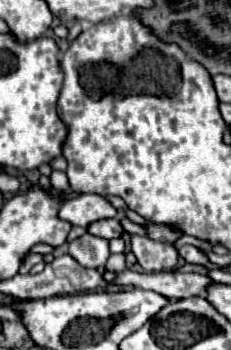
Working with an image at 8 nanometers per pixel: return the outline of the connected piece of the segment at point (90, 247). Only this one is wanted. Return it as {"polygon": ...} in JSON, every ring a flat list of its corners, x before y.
{"polygon":[[84,234,78,240,70,242,70,250,68,254,82,264,84,268,100,268,106,264,110,250,108,250,108,240,92,236,92,234]]}

